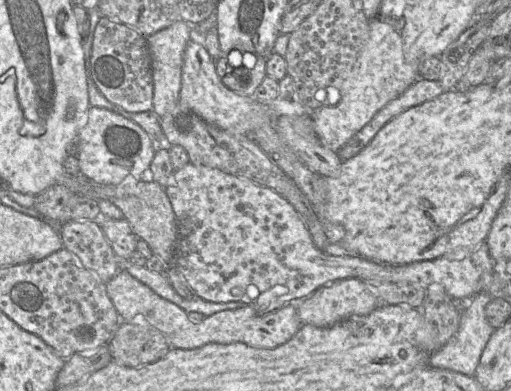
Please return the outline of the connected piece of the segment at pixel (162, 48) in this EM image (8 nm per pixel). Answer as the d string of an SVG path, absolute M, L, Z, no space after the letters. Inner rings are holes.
M182 19L148 36L147 44L151 57L153 78L152 111L161 118L174 109L179 102L183 54L189 40L191 25Z

